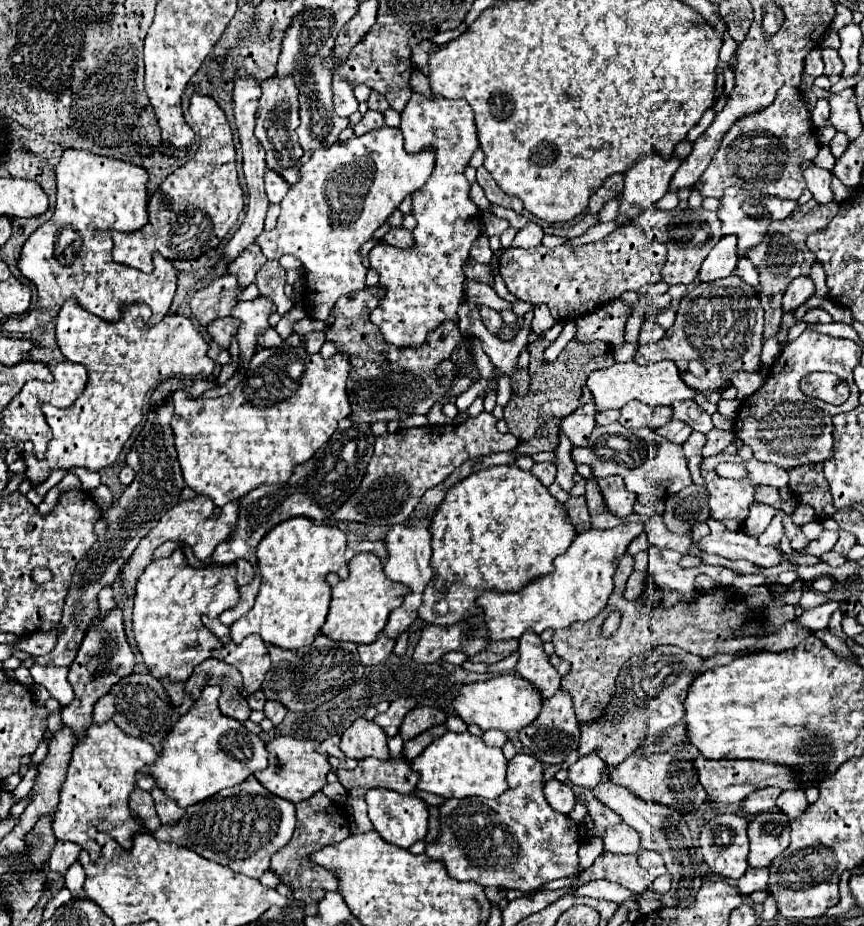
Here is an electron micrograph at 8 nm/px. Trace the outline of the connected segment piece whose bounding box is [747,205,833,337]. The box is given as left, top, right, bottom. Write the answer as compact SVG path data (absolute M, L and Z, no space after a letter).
M817 205L815 209L807 209L807 211L795 209L793 215L789 215L787 219L771 223L771 227L767 231L767 239L763 243L759 243L759 247L753 247L751 251L747 251L747 257L751 259L751 263L755 265L755 269L759 273L759 285L761 285L759 301L761 301L761 307L765 309L765 331L763 333L767 333L767 337L777 333L779 319L783 315L781 299L783 299L787 285L791 283L791 279L795 279L799 275L809 275L809 267L815 263L815 255L809 253L805 239L811 233L825 229L831 219L833 219L833 213L831 213L829 205Z

